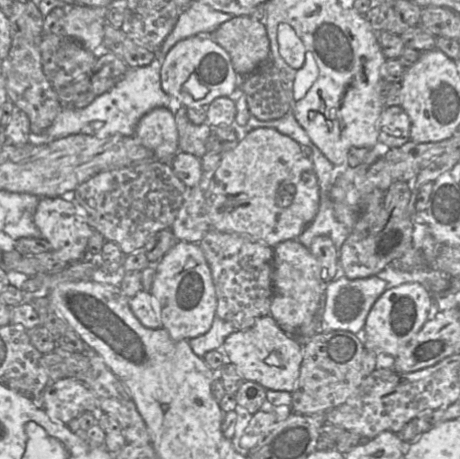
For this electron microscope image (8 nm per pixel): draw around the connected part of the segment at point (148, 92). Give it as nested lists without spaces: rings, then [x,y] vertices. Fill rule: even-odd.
[[[157,58],[147,66],[128,68],[112,89],[97,96],[87,107],[82,109],[63,107],[42,134],[35,135],[30,132],[29,142],[33,145],[46,146],[54,140],[72,134],[87,134],[99,139],[115,134],[131,136],[134,135],[135,127],[141,117],[154,108],[167,108],[175,116],[182,106],[177,98],[170,97],[163,91],[161,69],[162,64]]]

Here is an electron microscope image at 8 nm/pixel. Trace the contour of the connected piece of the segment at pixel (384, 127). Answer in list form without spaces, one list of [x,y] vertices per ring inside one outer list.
[[[401,105],[386,107],[380,118],[379,141],[385,149],[397,148],[410,140],[410,119]]]

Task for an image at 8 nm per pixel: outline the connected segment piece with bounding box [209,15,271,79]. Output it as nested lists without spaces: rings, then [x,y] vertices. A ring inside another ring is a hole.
[[[251,15],[232,17],[209,37],[229,54],[240,79],[270,59],[266,27]]]

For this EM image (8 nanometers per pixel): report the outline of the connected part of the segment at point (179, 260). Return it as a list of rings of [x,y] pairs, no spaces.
[[[178,241],[156,265],[150,293],[160,308],[160,322],[173,340],[187,340],[204,335],[216,317],[217,297],[210,267],[198,243]]]

